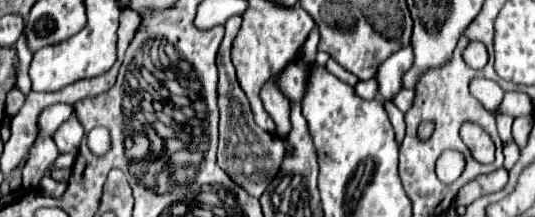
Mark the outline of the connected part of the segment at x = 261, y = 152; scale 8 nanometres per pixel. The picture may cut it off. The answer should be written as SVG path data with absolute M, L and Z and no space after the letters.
M231 16L225 22L225 40L219 46L217 52L217 68L219 68L219 110L221 110L221 120L219 120L219 150L217 150L217 162L219 166L231 176L233 182L237 182L241 188L245 188L251 196L261 196L271 180L279 172L279 164L283 164L285 156L285 146L283 140L275 138L273 134L261 130L255 120L253 112L249 106L249 100L245 92L239 86L239 80L235 76L235 68L229 58L231 42L237 36L241 28L241 16Z

